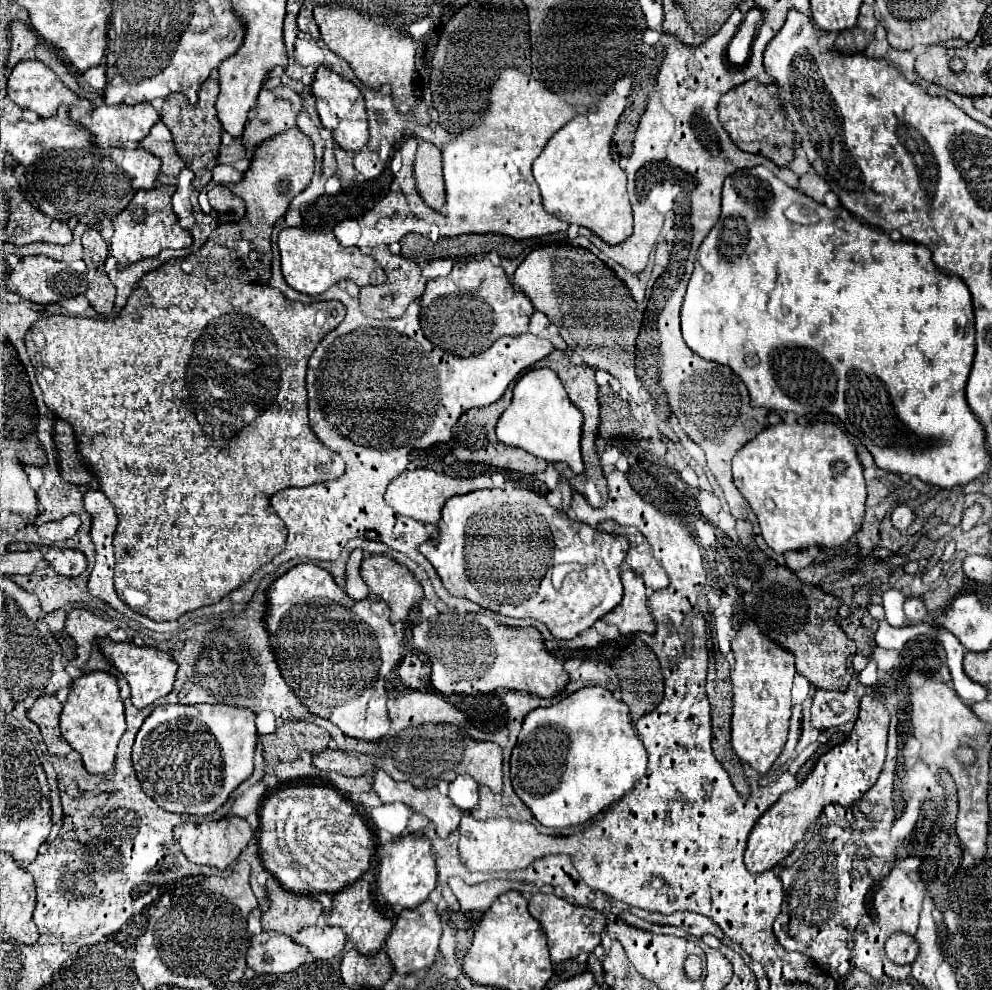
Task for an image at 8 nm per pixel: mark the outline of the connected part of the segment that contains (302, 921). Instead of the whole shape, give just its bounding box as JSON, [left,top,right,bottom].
[262,878,322,936]

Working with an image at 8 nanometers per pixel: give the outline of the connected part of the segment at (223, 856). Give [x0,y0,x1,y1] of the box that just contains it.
[174,816,254,870]

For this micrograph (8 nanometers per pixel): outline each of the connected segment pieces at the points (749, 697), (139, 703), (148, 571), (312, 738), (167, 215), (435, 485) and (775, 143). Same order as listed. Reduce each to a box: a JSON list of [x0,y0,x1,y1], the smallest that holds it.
[[730,624,796,774],[98,638,178,710],[26,128,344,620],[262,722,330,764],[110,186,192,268],[384,468,490,524],[718,80,794,166]]

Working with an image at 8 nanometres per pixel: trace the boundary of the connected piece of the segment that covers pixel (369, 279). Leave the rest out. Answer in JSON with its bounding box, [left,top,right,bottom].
[278,228,386,296]

